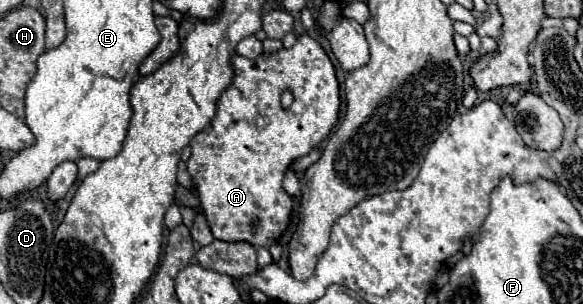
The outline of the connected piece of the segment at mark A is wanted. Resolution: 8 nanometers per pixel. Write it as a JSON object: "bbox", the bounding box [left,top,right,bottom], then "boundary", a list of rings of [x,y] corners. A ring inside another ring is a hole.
{"bbox":[187,35,341,247],"boundary":[[[301,35],[289,49],[261,55],[257,61],[233,55],[233,67],[235,79],[231,87],[219,97],[217,115],[213,117],[211,125],[205,131],[197,133],[189,143],[191,157],[187,161],[187,169],[195,181],[203,213],[215,239],[247,241],[251,245],[269,247],[277,243],[277,239],[289,227],[289,217],[293,209],[291,197],[281,187],[283,175],[297,157],[303,157],[313,147],[321,145],[321,141],[335,127],[341,107],[339,83],[327,53],[309,35]],[[283,91],[291,91],[295,97],[291,109],[283,109],[279,103]],[[253,219],[259,219],[255,227],[251,227]]]}

